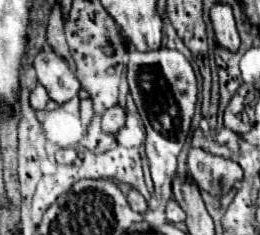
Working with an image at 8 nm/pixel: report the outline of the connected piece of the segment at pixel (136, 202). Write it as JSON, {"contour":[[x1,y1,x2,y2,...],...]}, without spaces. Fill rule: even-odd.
{"contour":[[135,188,129,190,129,194,127,194,127,202,129,202,129,206,131,206,133,210,145,214,145,210,147,210,147,202,145,202,145,198,143,198]]}

